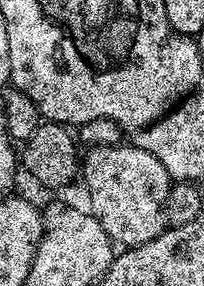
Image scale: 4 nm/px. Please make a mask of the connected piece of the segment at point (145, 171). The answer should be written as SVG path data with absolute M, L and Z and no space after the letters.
M128 142L90 147L83 156L83 180L84 176L85 188L89 191L88 211L101 223L110 240L121 246L136 246L151 242L160 232L165 231L167 227L165 205L169 202L171 178L163 162L159 162L155 154L136 148Z

